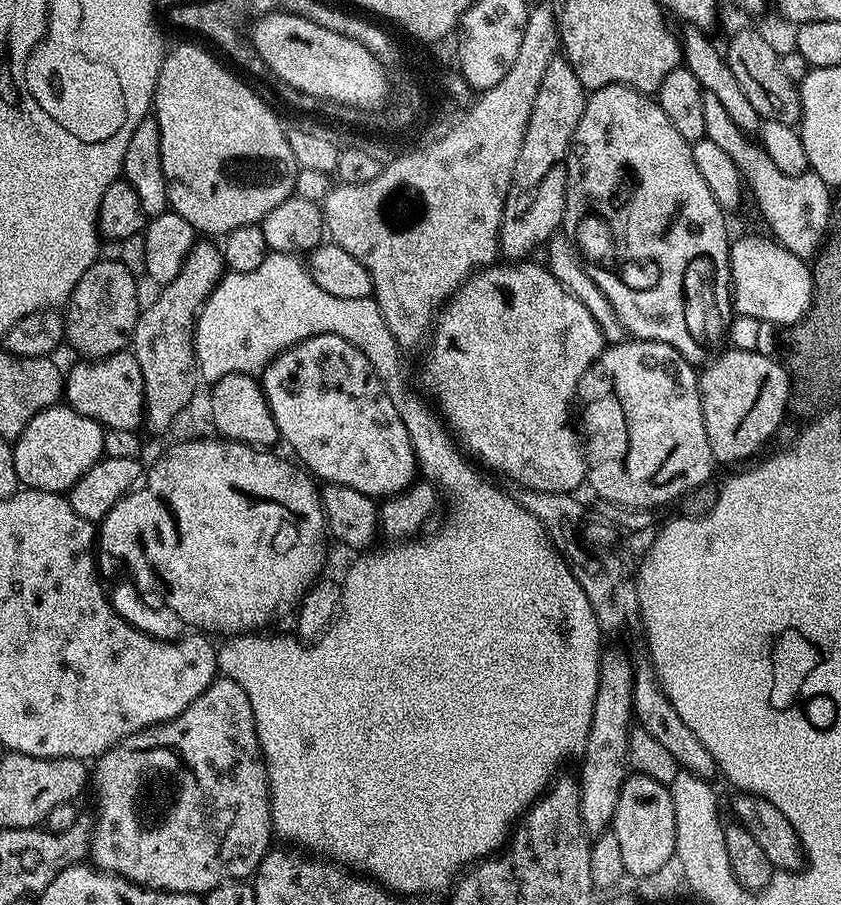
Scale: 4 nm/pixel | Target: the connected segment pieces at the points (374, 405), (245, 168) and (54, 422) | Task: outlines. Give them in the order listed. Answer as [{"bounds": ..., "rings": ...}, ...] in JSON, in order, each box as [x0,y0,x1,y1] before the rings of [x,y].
[{"bounds":[262,334,418,498],"rings":[[[318,334],[279,352],[262,373],[262,387],[270,414],[274,414],[280,431],[280,440],[292,447],[291,455],[317,481],[350,486],[373,498],[387,498],[412,487],[418,469],[410,434],[406,434],[394,402],[390,402],[374,366],[370,366],[370,358],[350,346],[346,338],[338,338],[338,334]]]},{"bounds":[154,44,298,238],"rings":[[[180,44],[173,52],[171,49],[165,55],[156,83],[154,115],[162,138],[162,174],[166,178],[169,209],[182,214],[182,218],[186,218],[186,222],[190,222],[190,226],[194,226],[197,233],[207,234],[212,238],[220,238],[225,232],[238,230],[238,226],[259,224],[266,214],[270,214],[270,210],[274,210],[274,206],[286,202],[288,197],[295,193],[298,165],[294,158],[294,150],[290,150],[285,125],[280,125],[279,118],[268,109],[267,102],[254,89],[247,88],[238,77],[231,76],[206,49],[199,48],[196,44]]]},{"bounds":[12,402,106,493],"rings":[[[60,402],[51,408],[42,410],[34,418],[30,418],[30,422],[26,426],[26,430],[22,430],[22,434],[17,436],[12,444],[12,457],[14,458],[14,470],[16,471],[16,479],[25,489],[34,492],[58,492],[67,493],[68,489],[74,486],[74,482],[78,482],[78,478],[82,478],[82,474],[86,474],[86,470],[90,470],[90,466],[97,464],[104,456],[104,433],[106,429],[104,425],[99,424],[94,418],[86,418],[86,414],[78,414],[78,410],[69,408],[67,403]]]}]

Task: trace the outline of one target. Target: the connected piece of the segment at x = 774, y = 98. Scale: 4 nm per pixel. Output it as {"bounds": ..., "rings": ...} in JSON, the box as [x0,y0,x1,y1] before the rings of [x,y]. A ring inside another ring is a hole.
{"bounds":[726,28,800,125],"rings":[[[752,28],[734,33],[726,47],[726,59],[730,70],[734,70],[734,78],[738,78],[738,86],[742,86],[746,98],[750,98],[754,110],[758,110],[761,118],[799,125],[800,89],[790,78],[786,78],[786,74],[782,74],[780,52],[762,33]]]}

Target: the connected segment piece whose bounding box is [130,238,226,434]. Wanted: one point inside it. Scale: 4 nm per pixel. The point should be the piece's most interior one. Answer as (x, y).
(163, 338)

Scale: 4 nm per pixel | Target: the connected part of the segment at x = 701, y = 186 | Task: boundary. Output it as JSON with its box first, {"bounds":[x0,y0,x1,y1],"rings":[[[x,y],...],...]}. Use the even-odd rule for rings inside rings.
{"bounds":[563,84,730,348],"rings":[[[611,84],[605,88],[597,88],[585,99],[582,118],[572,135],[572,147],[568,149],[568,185],[566,186],[566,206],[564,207],[563,231],[569,240],[576,245],[576,250],[584,261],[590,278],[606,294],[610,300],[610,306],[614,306],[614,314],[618,314],[618,322],[622,322],[625,333],[629,337],[638,340],[657,340],[666,342],[675,348],[680,344],[680,314],[684,299],[682,298],[682,270],[690,265],[688,258],[694,258],[694,254],[714,254],[718,262],[718,272],[714,273],[714,294],[722,302],[730,300],[730,277],[728,275],[728,250],[730,247],[730,235],[728,236],[728,224],[726,214],[714,202],[714,194],[710,194],[710,188],[698,174],[698,166],[694,166],[694,156],[690,141],[682,138],[678,130],[662,114],[662,106],[657,104],[651,95],[639,92],[636,88],[628,88],[625,84]]]}

